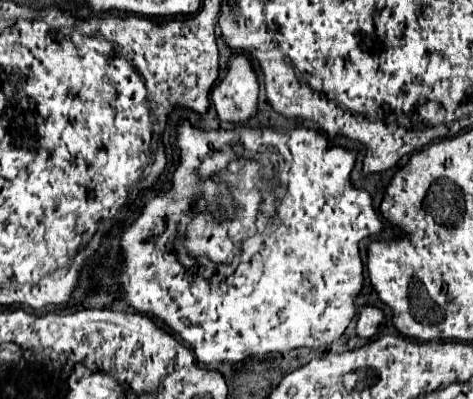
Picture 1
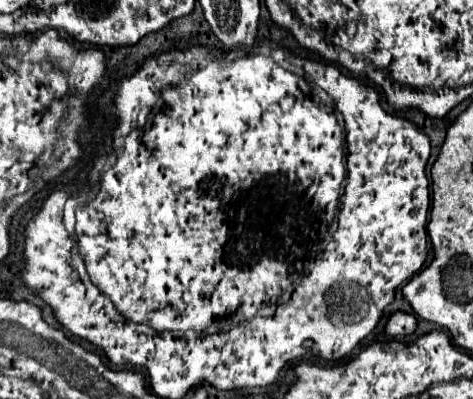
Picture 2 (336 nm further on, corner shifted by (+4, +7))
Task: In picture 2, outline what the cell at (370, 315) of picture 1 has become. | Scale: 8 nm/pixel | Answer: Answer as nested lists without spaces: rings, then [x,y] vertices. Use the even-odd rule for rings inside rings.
[[[396,312],[390,316],[386,324],[386,334],[388,336],[408,336],[408,334],[414,334],[416,328],[418,328],[418,318],[414,314]]]

